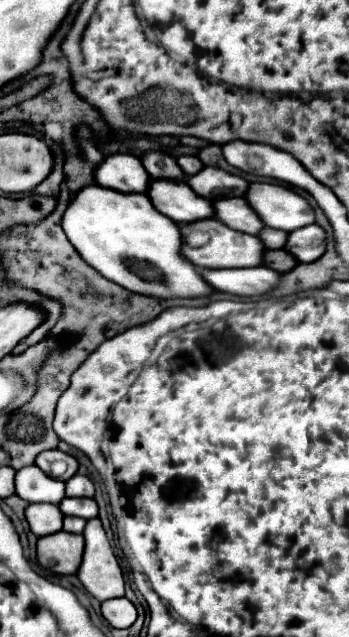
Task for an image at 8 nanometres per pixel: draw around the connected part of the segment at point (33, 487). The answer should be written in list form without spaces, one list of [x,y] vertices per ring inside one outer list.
[[[32,464],[16,472],[16,494],[30,504],[60,504],[64,500],[64,482],[50,478]]]

